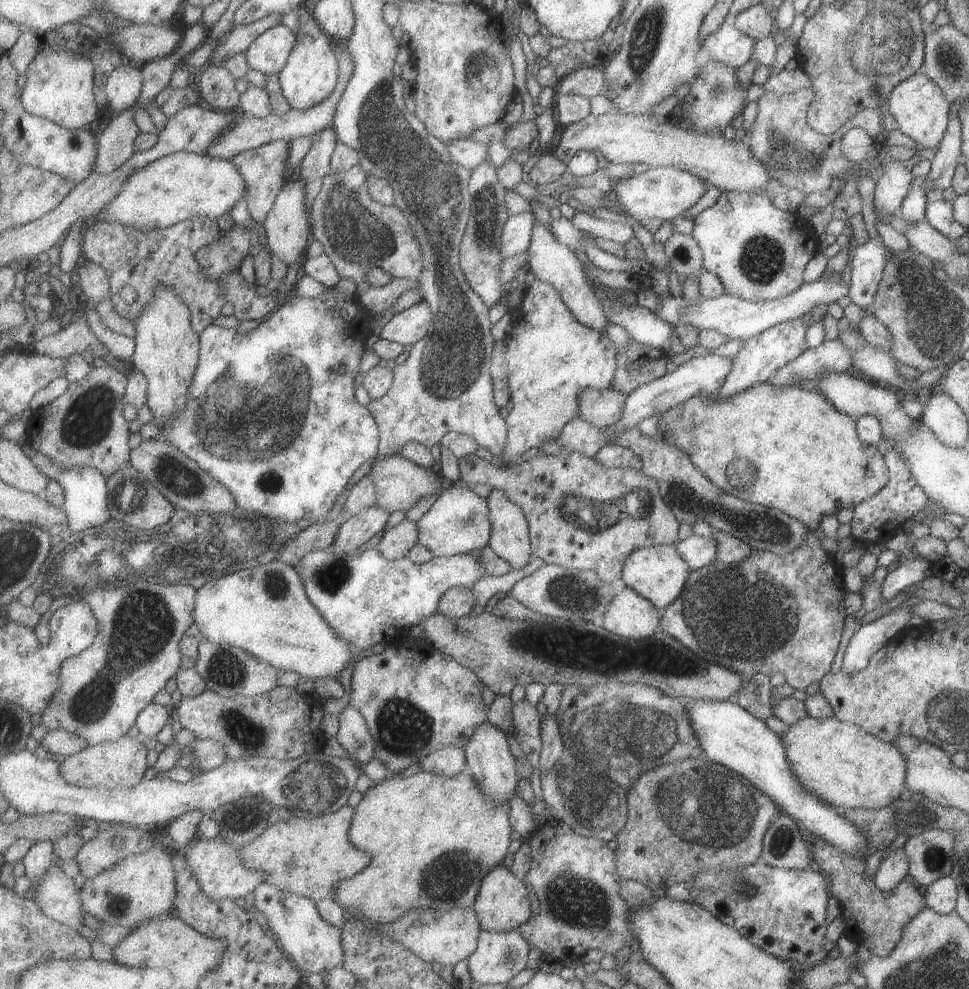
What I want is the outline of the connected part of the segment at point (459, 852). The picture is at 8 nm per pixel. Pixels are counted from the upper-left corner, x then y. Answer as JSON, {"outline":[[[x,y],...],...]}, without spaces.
{"outline":[[[469,771],[463,772],[455,776],[444,776],[444,774],[434,774],[434,772],[419,772],[406,778],[402,774],[394,774],[389,776],[379,784],[373,784],[364,798],[356,808],[355,823],[352,828],[352,842],[366,852],[372,852],[371,864],[364,872],[359,873],[355,877],[344,879],[336,884],[336,901],[338,901],[349,912],[357,911],[372,923],[392,923],[404,917],[407,913],[416,909],[427,910],[430,908],[443,909],[444,911],[454,911],[456,908],[475,909],[479,895],[483,890],[488,876],[497,867],[506,864],[506,858],[510,854],[510,846],[512,846],[512,822],[510,822],[510,814],[512,814],[512,806],[508,803],[499,805],[495,803],[487,793],[483,790],[479,781]]]}

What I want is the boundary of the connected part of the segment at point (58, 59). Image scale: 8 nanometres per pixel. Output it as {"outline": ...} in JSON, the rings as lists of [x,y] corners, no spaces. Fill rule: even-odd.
{"outline":[[[44,46],[30,64],[21,100],[25,108],[69,130],[92,128],[102,117],[102,106],[96,97],[97,69],[91,57],[75,51]]]}

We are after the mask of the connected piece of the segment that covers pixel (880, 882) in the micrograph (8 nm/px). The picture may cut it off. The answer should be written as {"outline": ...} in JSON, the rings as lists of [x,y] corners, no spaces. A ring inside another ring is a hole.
{"outline":[[[886,847],[884,852],[884,859],[873,878],[873,882],[881,892],[891,892],[909,874],[909,859],[904,848]]]}

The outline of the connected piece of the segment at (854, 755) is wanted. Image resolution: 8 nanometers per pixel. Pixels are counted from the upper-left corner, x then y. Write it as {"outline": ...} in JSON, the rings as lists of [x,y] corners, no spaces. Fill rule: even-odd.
{"outline":[[[807,717],[790,725],[789,730],[781,736],[781,741],[786,748],[788,765],[803,787],[836,808],[882,809],[900,800],[905,790],[907,763],[897,746],[883,742],[856,724],[840,721],[836,717]]]}

